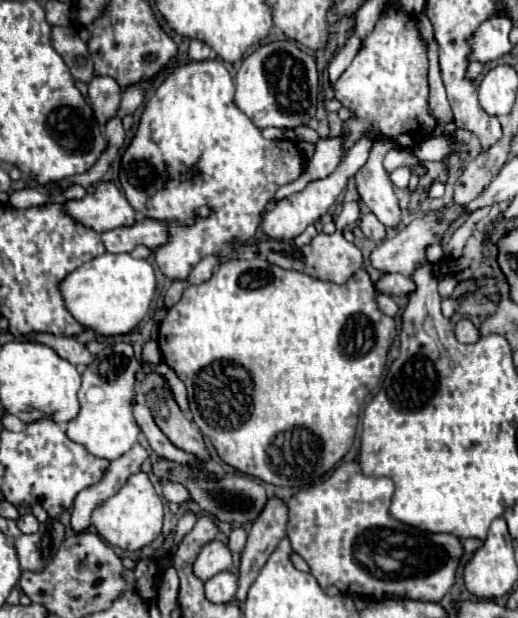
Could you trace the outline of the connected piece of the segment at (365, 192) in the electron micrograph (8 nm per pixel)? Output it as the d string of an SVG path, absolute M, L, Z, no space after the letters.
M379 138L371 148L369 160L355 174L355 186L361 200L387 228L401 224L401 218L399 218L401 210L393 192L393 184L389 180L389 174L383 168L383 156L395 146L397 144L393 144L391 140Z

